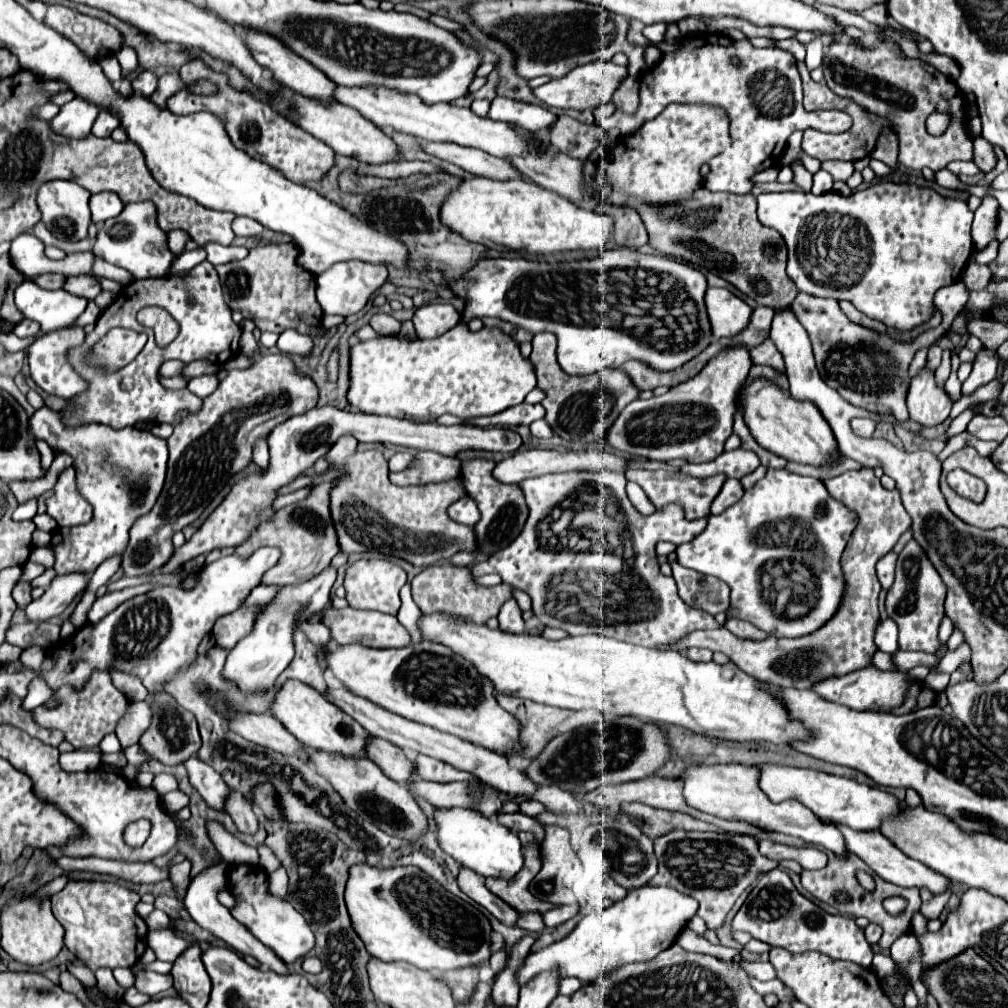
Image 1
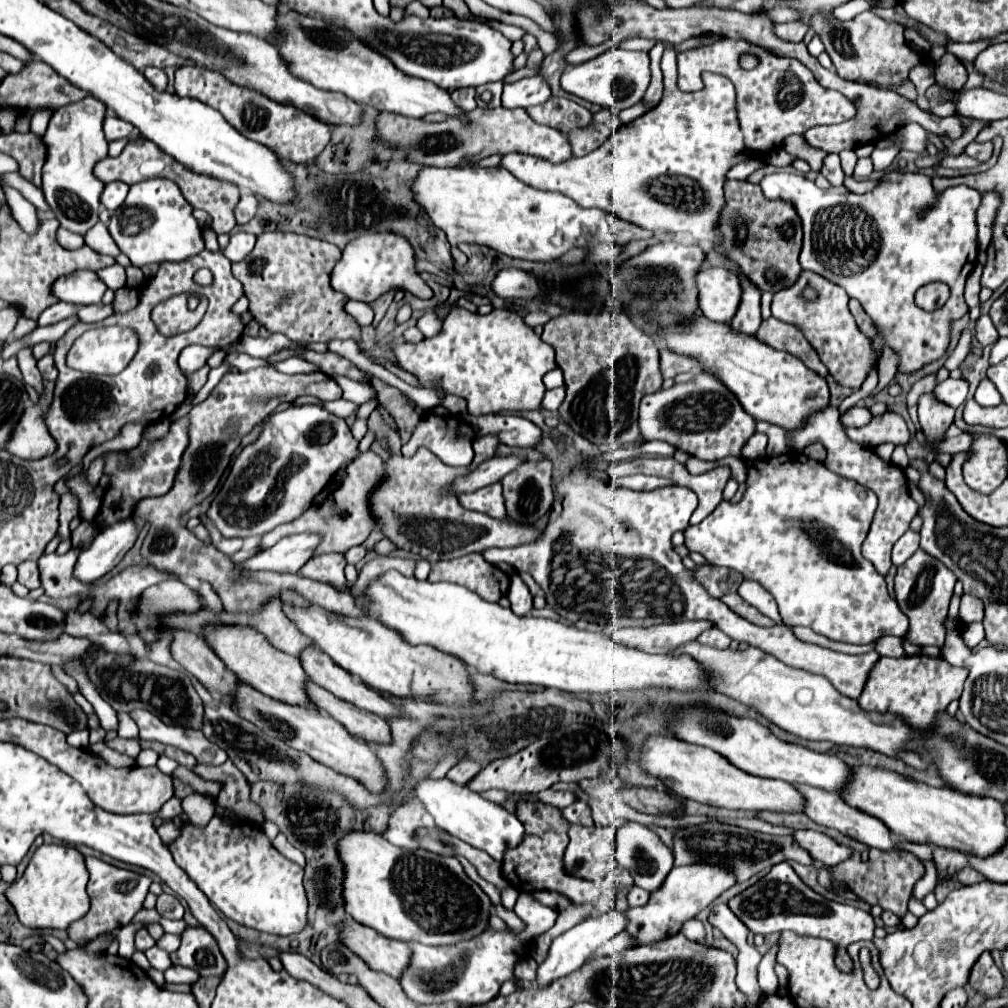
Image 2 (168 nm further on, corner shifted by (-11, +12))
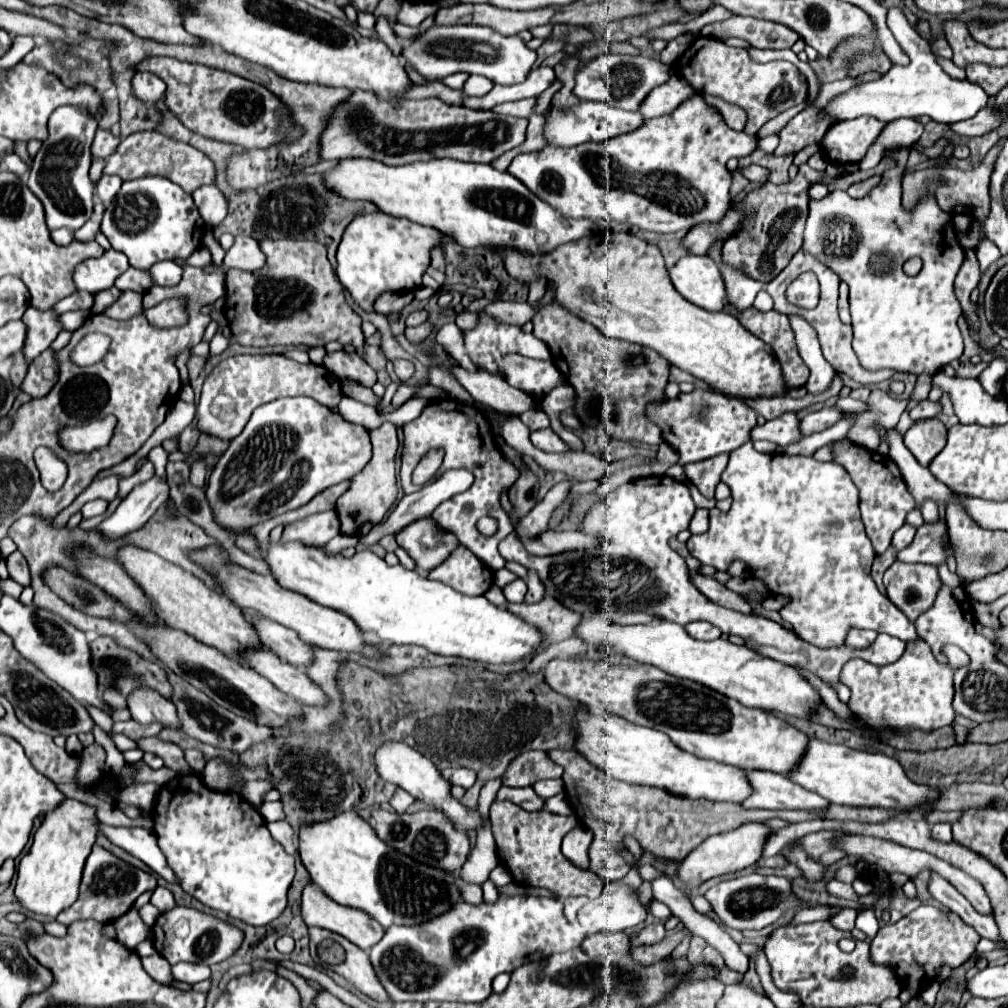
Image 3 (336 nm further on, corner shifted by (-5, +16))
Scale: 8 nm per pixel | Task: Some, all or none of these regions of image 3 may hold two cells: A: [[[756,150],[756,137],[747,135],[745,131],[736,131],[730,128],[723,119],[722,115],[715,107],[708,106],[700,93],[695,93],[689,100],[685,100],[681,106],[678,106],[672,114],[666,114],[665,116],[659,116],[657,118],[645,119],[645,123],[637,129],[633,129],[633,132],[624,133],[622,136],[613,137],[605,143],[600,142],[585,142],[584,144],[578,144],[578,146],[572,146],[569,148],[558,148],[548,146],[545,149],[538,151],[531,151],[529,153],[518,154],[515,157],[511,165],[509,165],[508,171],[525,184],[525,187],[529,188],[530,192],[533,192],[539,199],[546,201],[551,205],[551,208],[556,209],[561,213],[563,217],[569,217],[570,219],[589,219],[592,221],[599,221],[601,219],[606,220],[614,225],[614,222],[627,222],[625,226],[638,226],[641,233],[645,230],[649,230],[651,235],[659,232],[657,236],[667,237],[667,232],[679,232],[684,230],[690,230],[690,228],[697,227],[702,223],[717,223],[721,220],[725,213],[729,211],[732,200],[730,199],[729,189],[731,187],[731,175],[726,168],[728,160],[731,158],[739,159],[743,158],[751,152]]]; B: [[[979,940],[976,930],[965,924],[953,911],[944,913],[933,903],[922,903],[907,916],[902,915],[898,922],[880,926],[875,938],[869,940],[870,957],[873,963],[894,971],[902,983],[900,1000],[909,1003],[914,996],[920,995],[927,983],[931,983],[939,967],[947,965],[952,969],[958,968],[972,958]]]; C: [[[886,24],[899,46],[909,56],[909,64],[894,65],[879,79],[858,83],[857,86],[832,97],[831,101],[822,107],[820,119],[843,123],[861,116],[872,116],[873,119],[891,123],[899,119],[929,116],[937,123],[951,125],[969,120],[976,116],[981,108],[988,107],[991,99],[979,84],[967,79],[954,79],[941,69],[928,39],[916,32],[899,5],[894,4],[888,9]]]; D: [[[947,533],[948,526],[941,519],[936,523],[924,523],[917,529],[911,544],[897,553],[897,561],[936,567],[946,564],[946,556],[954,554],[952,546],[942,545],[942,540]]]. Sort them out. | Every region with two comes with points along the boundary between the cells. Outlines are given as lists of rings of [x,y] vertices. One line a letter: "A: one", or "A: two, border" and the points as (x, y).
A: one
B: one
C: one
D: one

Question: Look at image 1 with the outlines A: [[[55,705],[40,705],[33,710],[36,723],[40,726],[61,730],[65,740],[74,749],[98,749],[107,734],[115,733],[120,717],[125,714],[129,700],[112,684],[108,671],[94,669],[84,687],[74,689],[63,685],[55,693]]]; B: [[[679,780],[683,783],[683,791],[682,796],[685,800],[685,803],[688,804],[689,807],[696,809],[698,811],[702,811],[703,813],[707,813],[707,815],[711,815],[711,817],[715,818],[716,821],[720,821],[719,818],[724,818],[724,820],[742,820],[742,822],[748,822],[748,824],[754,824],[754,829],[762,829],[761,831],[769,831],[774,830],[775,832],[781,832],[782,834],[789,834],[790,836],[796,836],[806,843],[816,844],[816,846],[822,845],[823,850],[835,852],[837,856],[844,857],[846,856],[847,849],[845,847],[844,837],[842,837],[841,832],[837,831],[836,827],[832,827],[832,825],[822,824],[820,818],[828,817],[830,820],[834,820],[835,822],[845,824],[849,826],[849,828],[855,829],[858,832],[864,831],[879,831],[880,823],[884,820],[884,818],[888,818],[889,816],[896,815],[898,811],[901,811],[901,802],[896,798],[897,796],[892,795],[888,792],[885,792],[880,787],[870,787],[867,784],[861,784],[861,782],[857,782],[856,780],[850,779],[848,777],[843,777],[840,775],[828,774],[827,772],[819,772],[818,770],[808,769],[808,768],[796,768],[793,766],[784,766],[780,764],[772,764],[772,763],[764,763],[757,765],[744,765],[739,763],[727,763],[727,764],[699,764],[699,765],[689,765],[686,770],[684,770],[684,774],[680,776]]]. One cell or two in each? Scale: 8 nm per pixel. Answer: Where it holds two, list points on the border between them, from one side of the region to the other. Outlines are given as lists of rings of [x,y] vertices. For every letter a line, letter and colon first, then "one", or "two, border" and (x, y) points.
A: one
B: two, border (757, 765), (756, 782), (765, 795), (775, 802), (797, 799), (819, 818)

